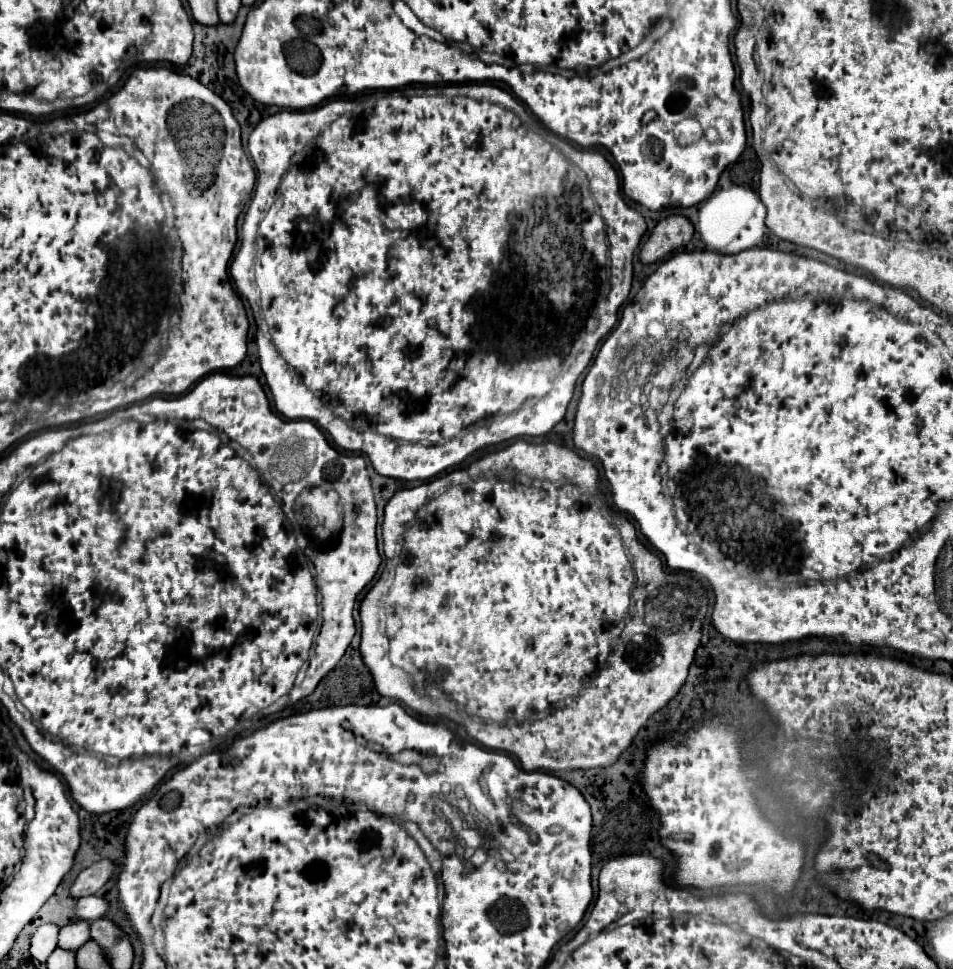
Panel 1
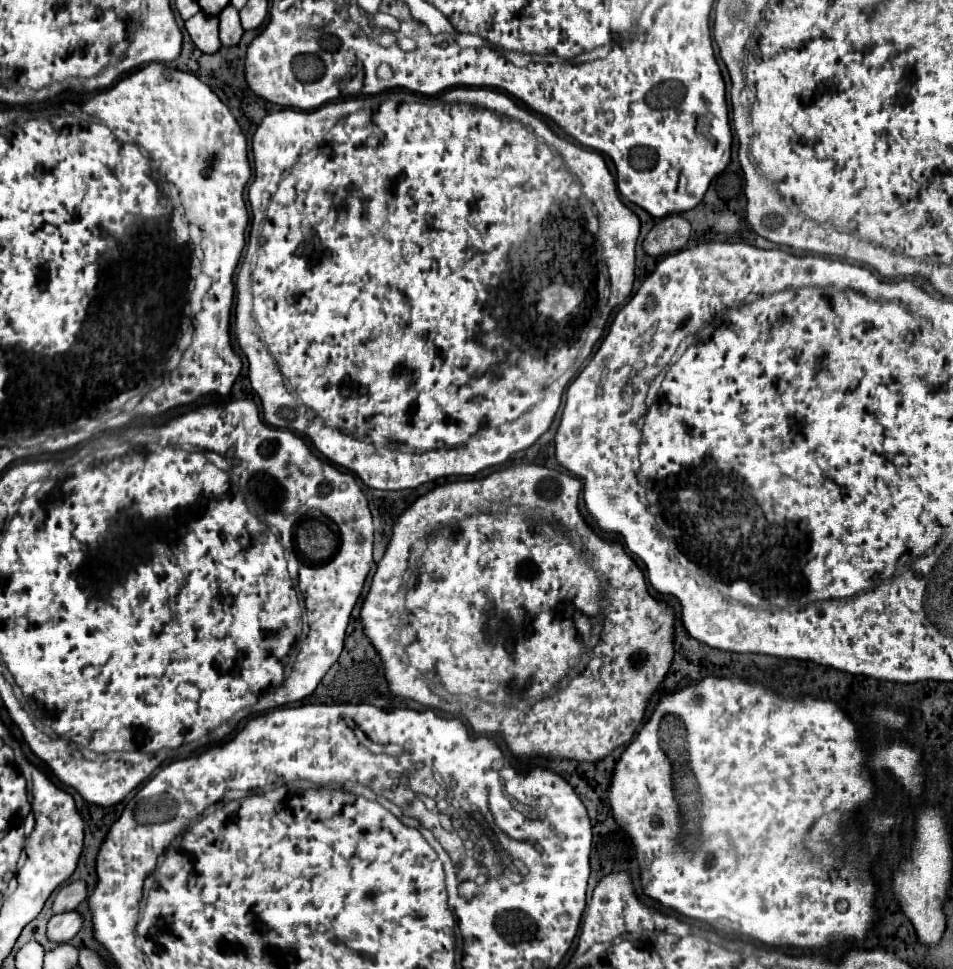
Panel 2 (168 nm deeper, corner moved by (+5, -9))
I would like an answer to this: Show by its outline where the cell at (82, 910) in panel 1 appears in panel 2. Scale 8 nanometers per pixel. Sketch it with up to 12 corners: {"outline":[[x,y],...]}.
{"outline":[[76,911],[52,915],[48,939],[68,943],[82,927]]}

